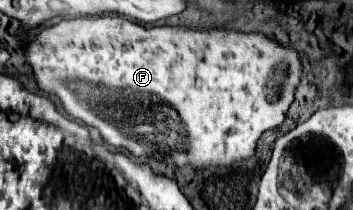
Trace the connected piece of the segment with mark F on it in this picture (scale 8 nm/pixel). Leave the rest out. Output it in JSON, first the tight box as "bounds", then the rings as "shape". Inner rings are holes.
{"bounds":[23,16,303,170],"shape":[[[105,16],[105,18],[93,18],[93,20],[91,18],[67,18],[67,20],[63,20],[63,22],[59,22],[59,24],[51,26],[51,28],[43,28],[31,42],[27,42],[27,46],[23,48],[23,54],[25,54],[25,62],[33,70],[33,80],[37,84],[37,88],[41,92],[45,92],[45,94],[55,94],[69,116],[73,116],[77,120],[83,120],[87,126],[99,130],[101,138],[107,144],[115,146],[117,150],[129,150],[137,158],[141,158],[141,156],[163,158],[165,164],[171,166],[171,168],[183,168],[183,166],[191,166],[195,170],[201,170],[201,168],[233,168],[237,162],[253,158],[255,152],[257,152],[259,138],[267,130],[275,130],[277,126],[281,126],[285,122],[287,110],[295,102],[295,90],[297,90],[297,86],[299,86],[299,82],[303,78],[301,54],[297,50],[293,50],[293,48],[281,46],[277,40],[273,40],[273,38],[261,34],[261,32],[237,32],[237,30],[223,30],[223,28],[193,30],[193,28],[187,28],[187,26],[155,26],[151,28],[141,23],[127,20],[127,18],[119,18],[119,16]],[[279,62],[287,64],[285,92],[283,92],[283,96],[279,98],[277,104],[269,104],[265,100],[265,94],[263,94],[264,82],[267,80],[267,74]]]}

